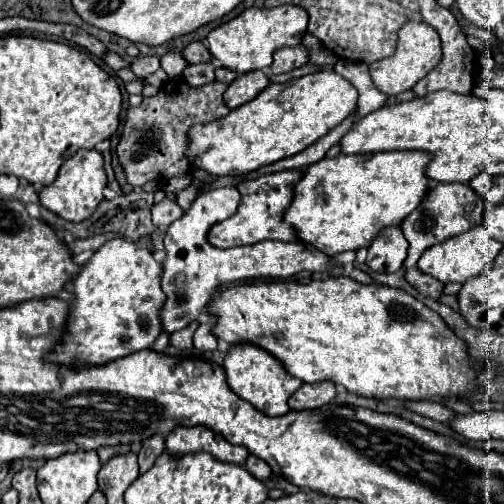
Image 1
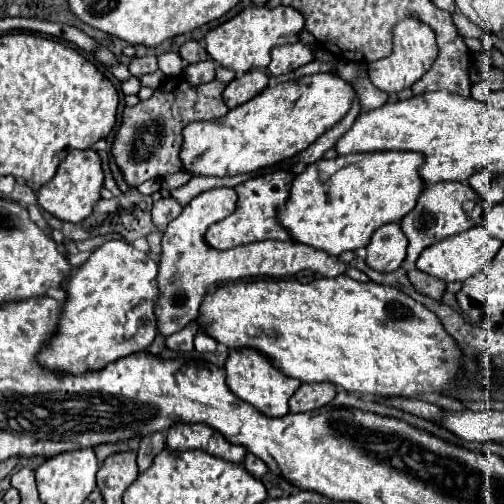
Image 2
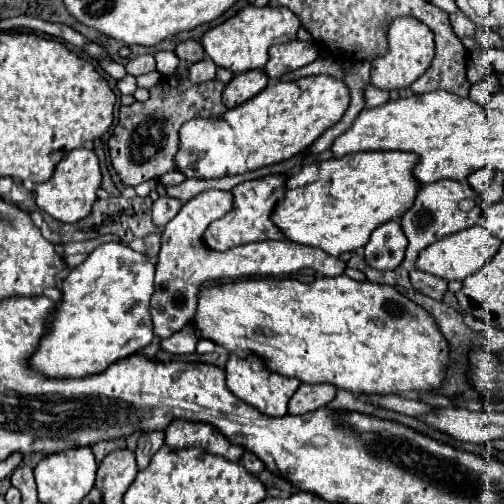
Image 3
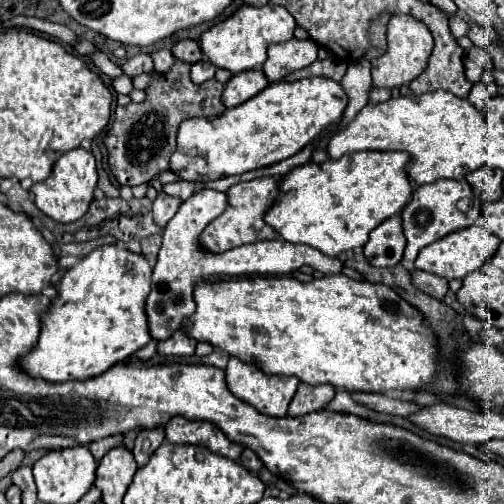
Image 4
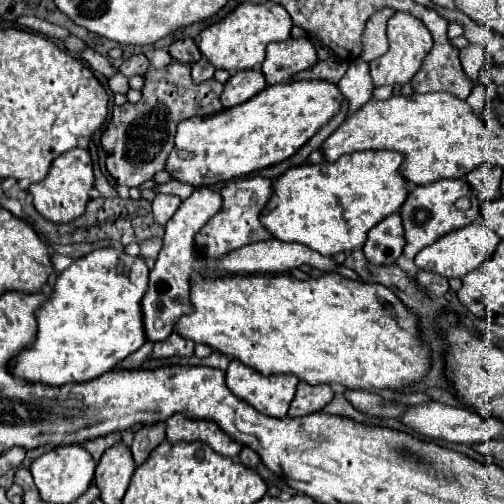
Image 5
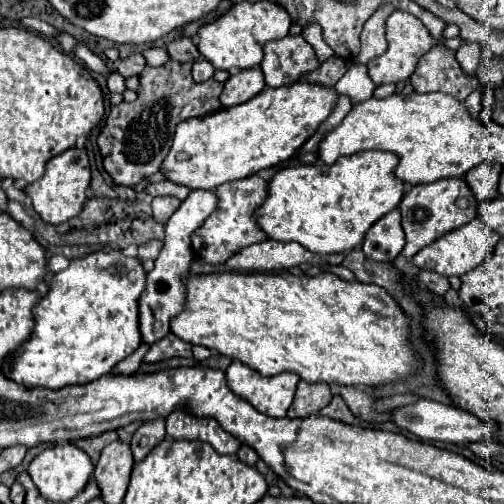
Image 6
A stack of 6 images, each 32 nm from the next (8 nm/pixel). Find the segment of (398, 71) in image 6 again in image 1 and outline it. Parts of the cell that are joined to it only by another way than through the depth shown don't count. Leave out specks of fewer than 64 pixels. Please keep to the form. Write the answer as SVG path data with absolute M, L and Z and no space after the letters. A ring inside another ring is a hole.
M408 20L406 24L400 26L396 52L384 60L372 62L368 68L372 82L376 84L378 90L382 90L384 94L400 94L404 90L410 90L418 80L422 80L438 62L440 62L440 36L428 24Z

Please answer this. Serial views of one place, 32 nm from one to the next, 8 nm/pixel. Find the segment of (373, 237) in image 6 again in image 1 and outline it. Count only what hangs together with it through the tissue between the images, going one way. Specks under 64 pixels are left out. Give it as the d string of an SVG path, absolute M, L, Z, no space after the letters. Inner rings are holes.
M384 228L368 246L366 264L374 272L396 272L406 260L408 240L400 228Z

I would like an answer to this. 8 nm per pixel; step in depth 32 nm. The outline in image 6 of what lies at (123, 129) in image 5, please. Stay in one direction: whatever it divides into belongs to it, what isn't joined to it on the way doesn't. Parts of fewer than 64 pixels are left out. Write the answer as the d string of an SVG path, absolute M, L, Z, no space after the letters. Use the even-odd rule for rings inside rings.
M168 60L166 64L152 68L146 66L140 72L140 86L136 90L138 98L134 102L120 102L110 106L104 128L98 134L98 148L102 154L104 170L112 176L116 184L132 186L142 182L144 176L158 172L168 148L172 146L174 128L194 116L206 116L220 110L222 84L212 80L194 82L192 64L182 64Z

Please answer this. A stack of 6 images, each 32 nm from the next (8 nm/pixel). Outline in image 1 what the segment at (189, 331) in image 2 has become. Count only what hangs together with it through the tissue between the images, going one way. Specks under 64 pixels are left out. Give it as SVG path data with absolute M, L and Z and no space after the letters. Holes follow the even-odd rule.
M192 322L186 328L182 328L180 332L174 332L170 336L170 346L180 348L180 350L192 350L192 336L194 336L196 328L198 328L198 322Z

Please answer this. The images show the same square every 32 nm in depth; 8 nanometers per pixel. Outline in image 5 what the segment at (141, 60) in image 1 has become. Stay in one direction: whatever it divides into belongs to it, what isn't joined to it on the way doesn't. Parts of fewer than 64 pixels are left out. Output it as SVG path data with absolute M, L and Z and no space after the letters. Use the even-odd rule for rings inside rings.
M134 54L134 56L130 56L128 60L124 60L118 70L120 70L126 78L130 78L130 76L134 76L134 74L144 74L148 66L150 66L150 64L148 64L148 58L146 58L144 54Z

